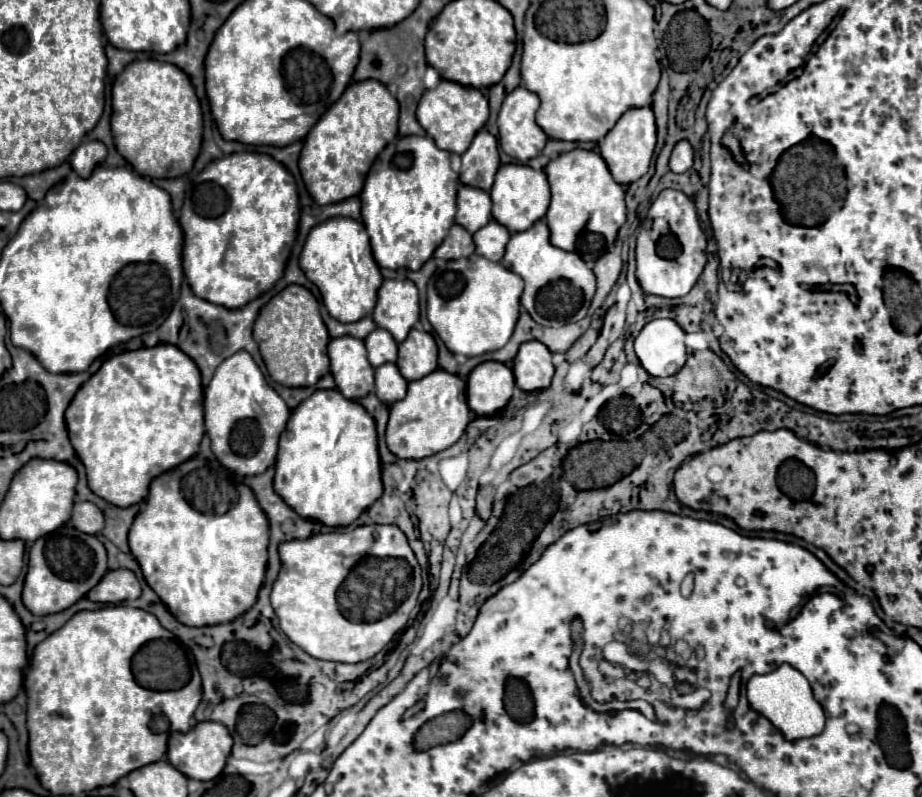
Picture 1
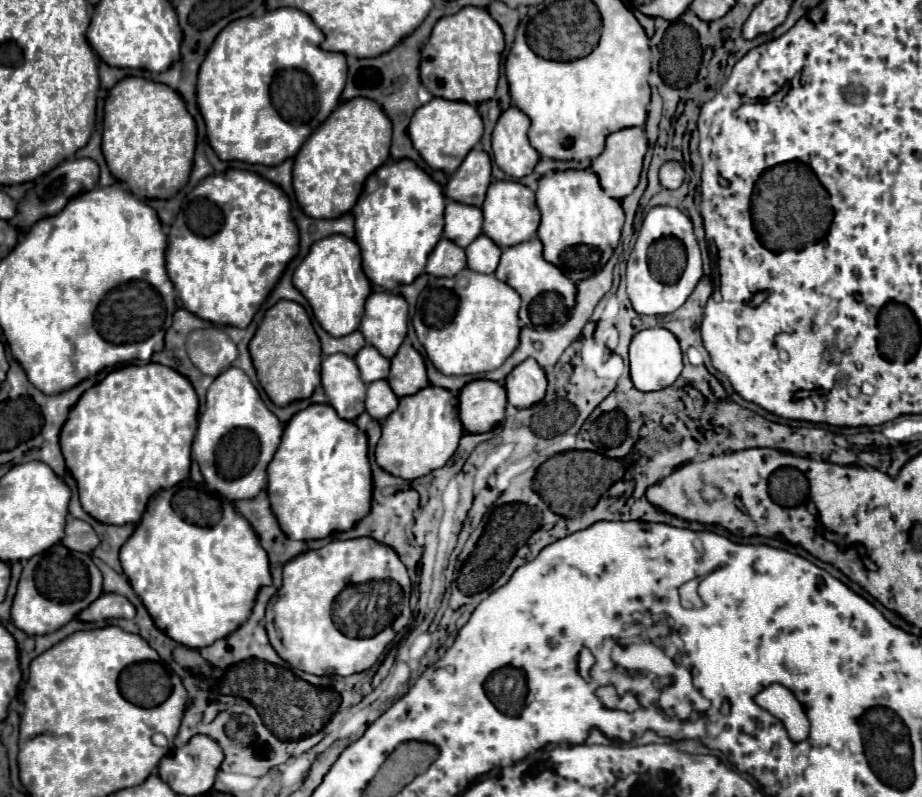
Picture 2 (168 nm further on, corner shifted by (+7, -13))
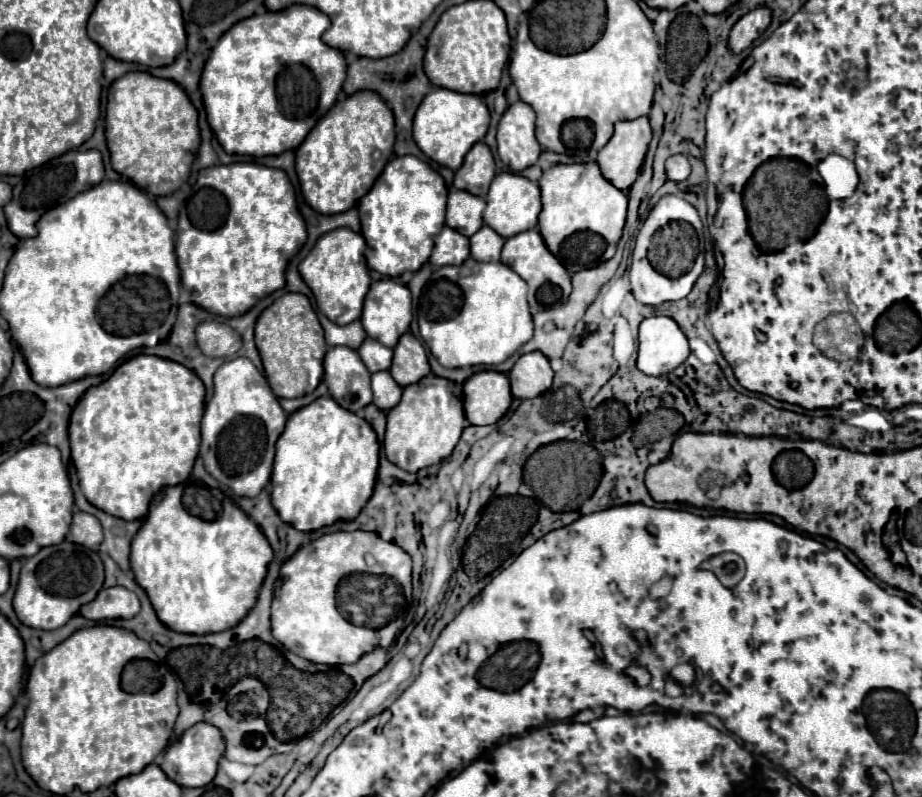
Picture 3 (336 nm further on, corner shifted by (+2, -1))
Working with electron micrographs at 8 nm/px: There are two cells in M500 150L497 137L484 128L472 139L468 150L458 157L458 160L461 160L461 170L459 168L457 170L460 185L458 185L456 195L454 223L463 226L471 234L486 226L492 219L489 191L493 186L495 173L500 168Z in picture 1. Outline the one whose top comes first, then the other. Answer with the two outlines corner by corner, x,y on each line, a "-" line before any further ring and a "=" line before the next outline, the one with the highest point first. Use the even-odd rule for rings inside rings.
486,128
481,129
472,139
468,150
458,157
458,160
461,160
461,170
459,168
457,170
460,185
472,186
489,193
494,183
495,173
500,168
500,150
497,137
489,133
=
458,185
454,223
474,234
492,219
491,207
490,194
485,190

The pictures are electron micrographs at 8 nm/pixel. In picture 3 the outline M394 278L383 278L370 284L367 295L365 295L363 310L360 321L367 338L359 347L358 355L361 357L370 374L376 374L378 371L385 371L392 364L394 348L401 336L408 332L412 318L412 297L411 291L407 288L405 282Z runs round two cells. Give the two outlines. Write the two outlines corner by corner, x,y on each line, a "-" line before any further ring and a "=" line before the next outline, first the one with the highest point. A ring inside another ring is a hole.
383,278
370,284
365,295
360,321
369,338
375,339
385,347
394,348
401,336
408,332
412,318
411,291
405,282
394,278
=
369,336
358,350
358,355
370,374
388,370
390,364
392,364
393,354
392,348
385,347
385,345
369,338

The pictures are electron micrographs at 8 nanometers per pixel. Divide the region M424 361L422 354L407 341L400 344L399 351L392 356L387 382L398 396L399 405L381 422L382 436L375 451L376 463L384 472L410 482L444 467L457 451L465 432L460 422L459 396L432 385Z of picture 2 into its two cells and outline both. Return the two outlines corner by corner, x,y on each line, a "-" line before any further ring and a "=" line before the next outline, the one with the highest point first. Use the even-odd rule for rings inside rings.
410,342
400,344
399,351
391,358
387,382
398,398
413,395
430,385
424,358
=
432,384
413,395
399,398
399,405
381,422
382,436
376,445
376,463
384,472
413,482
444,467
457,451
465,429
460,422
459,396

